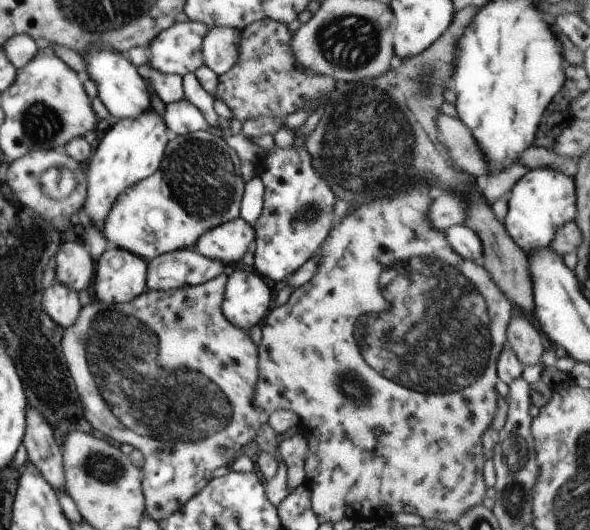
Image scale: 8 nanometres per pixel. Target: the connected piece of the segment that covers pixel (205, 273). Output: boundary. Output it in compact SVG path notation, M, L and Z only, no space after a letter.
M194 248L180 249L147 262L147 288L169 291L195 287L228 270L223 262L206 258Z

